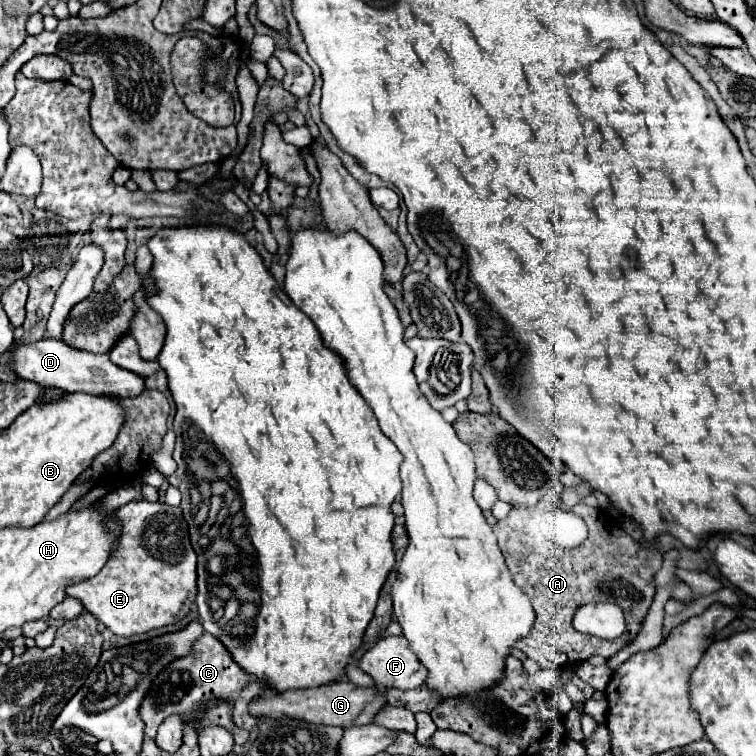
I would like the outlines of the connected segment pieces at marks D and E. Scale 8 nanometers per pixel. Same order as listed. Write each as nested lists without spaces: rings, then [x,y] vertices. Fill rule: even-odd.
[[[39,340],[27,346],[17,346],[13,352],[13,370],[31,382],[41,386],[55,386],[65,392],[87,392],[95,396],[111,398],[137,398],[147,386],[139,374],[115,366],[107,354],[95,354],[89,350],[79,350],[63,340]]]
[[[133,500],[117,508],[111,518],[121,524],[121,534],[117,536],[115,550],[111,552],[107,564],[93,578],[69,586],[67,594],[75,596],[87,612],[93,612],[93,616],[117,636],[149,632],[153,628],[167,626],[183,618],[189,612],[191,602],[197,594],[197,554],[191,546],[187,522],[181,514],[181,508],[169,506],[165,502],[153,504],[147,500]]]

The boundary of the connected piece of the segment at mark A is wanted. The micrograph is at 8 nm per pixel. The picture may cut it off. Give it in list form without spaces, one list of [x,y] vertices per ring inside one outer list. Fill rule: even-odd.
[[[587,504],[575,506],[575,514],[589,526],[587,540],[575,548],[553,548],[545,538],[533,540],[529,512],[533,512],[533,508],[513,508],[507,518],[493,526],[515,584],[529,596],[535,608],[535,624],[529,636],[521,638],[515,648],[523,650],[527,658],[533,658],[541,668],[551,670],[573,666],[591,654],[603,658],[613,656],[629,644],[641,628],[655,596],[655,574],[661,568],[661,552],[635,542],[607,514]],[[587,602],[615,602],[621,606],[627,622],[621,640],[599,640],[573,628],[573,612]]]

